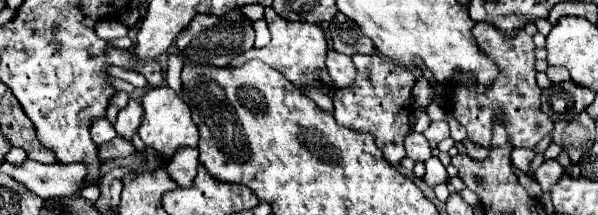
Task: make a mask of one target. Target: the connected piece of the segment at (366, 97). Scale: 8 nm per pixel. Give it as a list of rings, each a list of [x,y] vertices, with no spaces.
[[[355,54],[353,64],[357,68],[357,78],[349,88],[335,92],[333,116],[341,126],[373,134],[385,160],[391,166],[399,166],[401,158],[405,158],[403,138],[411,132],[409,104],[411,104],[411,88],[415,84],[415,76],[407,68],[401,68],[401,64],[393,60],[385,60],[385,56],[379,54],[371,54],[371,56]]]

